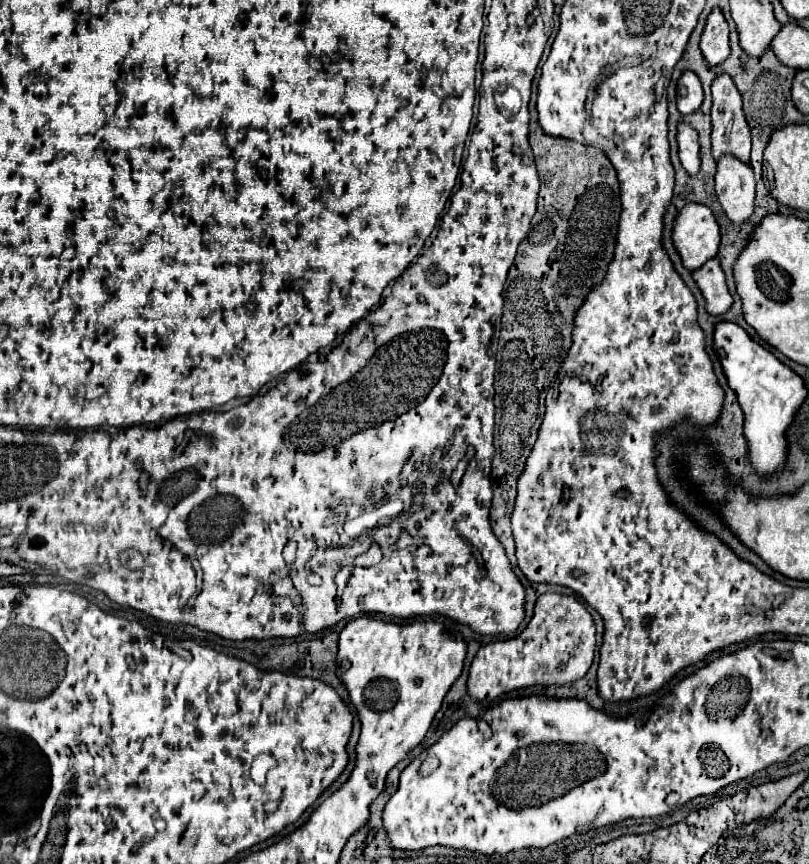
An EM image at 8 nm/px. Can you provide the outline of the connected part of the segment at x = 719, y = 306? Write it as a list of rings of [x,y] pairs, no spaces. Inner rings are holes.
[[[717,257],[709,259],[703,267],[693,271],[691,275],[693,275],[697,287],[701,289],[703,297],[705,297],[707,313],[723,315],[733,305],[733,297],[731,297],[731,293],[727,289],[725,275],[721,271],[721,265],[719,265]]]

